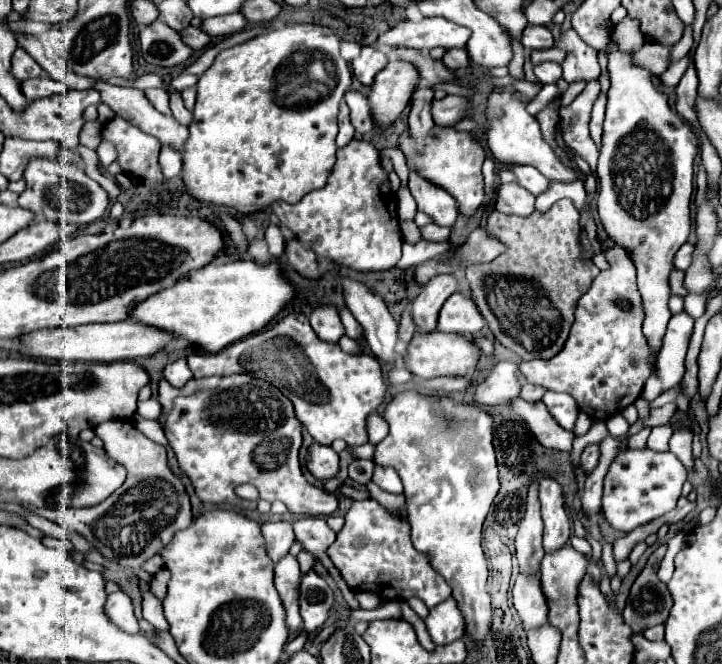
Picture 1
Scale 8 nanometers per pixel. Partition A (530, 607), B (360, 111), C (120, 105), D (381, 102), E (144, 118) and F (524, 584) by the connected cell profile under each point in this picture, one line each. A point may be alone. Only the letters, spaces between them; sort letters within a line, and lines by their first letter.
A F
B
C E
D

